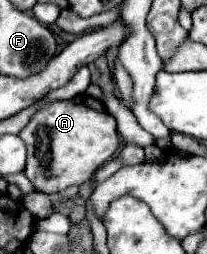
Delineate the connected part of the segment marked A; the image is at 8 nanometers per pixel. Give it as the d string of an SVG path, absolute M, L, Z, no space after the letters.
M78 95L68 101L52 101L44 105L18 135L28 147L24 173L34 189L42 193L60 193L70 185L86 183L94 171L116 155L120 147L114 117L90 95Z

